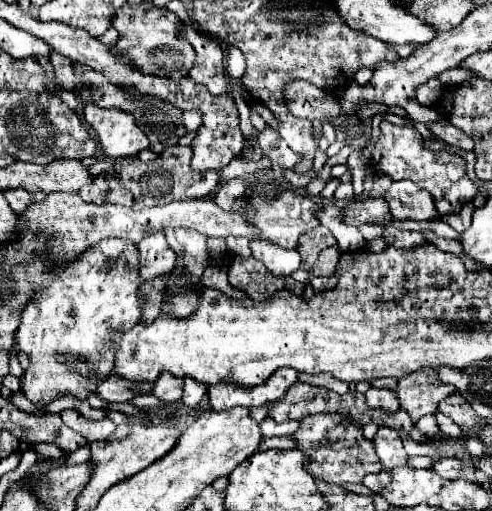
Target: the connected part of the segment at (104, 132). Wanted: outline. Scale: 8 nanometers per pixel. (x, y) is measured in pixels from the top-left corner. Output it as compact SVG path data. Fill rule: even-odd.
M93 99L83 107L83 119L97 131L101 149L107 157L133 157L137 151L149 147L145 131L131 113L121 109L103 109Z

